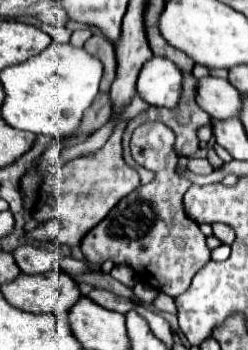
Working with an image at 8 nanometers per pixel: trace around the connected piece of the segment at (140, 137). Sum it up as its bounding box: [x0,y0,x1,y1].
[81,124,211,298]

